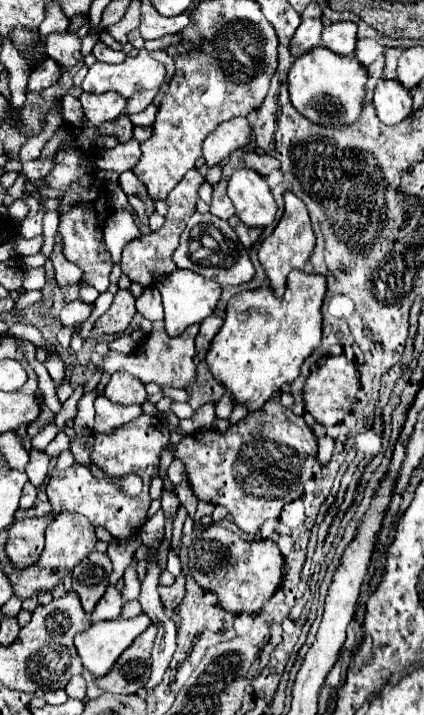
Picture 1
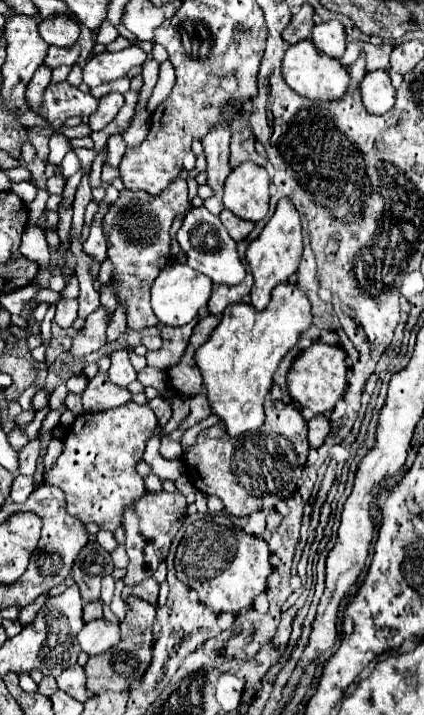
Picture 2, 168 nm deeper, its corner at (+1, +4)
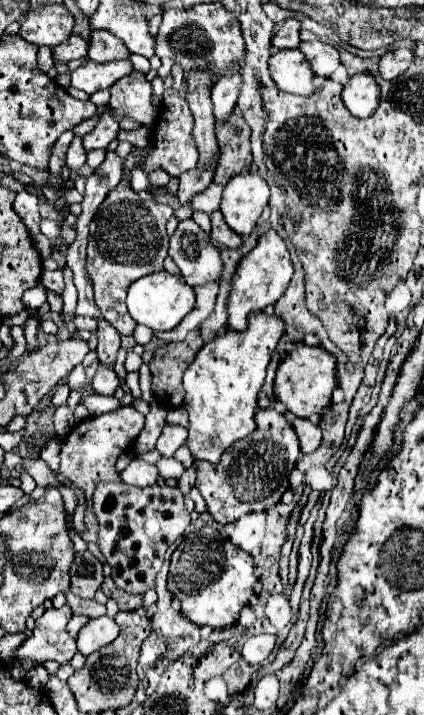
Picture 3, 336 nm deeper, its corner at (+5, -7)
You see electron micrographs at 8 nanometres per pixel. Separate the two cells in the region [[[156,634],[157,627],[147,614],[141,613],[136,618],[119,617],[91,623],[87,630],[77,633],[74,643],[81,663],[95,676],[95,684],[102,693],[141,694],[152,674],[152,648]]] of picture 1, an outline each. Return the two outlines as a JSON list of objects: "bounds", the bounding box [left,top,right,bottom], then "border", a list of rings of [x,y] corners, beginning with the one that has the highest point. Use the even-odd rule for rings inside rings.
[{"bounds":[74,613,151,678],"border":[[[144,613],[136,616],[136,618],[122,619],[119,617],[115,620],[91,623],[91,627],[81,633],[77,633],[74,638],[75,648],[77,649],[77,654],[84,668],[89,670],[95,678],[105,676],[105,673],[110,672],[111,666],[115,664],[119,655],[121,655],[128,645],[133,643],[135,637],[139,636],[141,632],[144,632],[144,629],[149,625],[151,625],[151,619]]]},{"bounds":[94,623,157,695],"border":[[[151,623],[119,655],[110,672],[94,678],[102,693],[127,695],[143,692],[144,684],[152,674],[152,648],[156,634],[157,627]]]}]

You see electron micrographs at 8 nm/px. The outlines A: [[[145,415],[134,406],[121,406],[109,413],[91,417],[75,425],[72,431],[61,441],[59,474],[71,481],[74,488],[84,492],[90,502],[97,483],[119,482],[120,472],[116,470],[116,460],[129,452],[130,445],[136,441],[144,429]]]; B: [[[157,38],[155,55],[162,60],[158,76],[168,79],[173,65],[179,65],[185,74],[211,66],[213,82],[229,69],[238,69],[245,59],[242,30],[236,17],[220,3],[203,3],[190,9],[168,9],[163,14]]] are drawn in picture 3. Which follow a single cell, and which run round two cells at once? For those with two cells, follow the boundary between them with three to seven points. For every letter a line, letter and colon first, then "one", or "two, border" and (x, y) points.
A: one
B: one

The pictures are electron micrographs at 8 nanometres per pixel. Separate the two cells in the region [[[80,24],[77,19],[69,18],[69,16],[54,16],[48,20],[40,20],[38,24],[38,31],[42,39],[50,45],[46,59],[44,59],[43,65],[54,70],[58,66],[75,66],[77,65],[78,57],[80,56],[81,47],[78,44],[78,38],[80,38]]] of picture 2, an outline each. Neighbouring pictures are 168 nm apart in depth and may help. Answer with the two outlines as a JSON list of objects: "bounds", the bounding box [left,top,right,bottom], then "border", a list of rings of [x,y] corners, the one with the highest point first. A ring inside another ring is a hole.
[{"bounds":[38,16,80,48],"border":[[[54,16],[48,20],[40,20],[38,31],[48,45],[60,48],[71,48],[80,38],[80,24],[69,16]]]},{"bounds":[43,43,81,71],"border":[[[78,43],[71,46],[71,48],[60,48],[50,45],[43,65],[51,71],[58,66],[75,66],[77,65],[76,61],[79,59],[80,52],[81,47]]]}]

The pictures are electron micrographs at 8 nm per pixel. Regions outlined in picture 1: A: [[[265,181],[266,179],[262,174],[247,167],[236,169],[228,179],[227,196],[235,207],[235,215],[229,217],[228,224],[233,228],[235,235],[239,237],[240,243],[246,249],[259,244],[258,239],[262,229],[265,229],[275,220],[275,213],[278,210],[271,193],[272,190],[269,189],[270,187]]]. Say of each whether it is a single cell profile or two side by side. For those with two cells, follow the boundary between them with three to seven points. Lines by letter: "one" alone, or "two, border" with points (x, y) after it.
A: two, border (235, 215), (246, 225), (262, 228)

